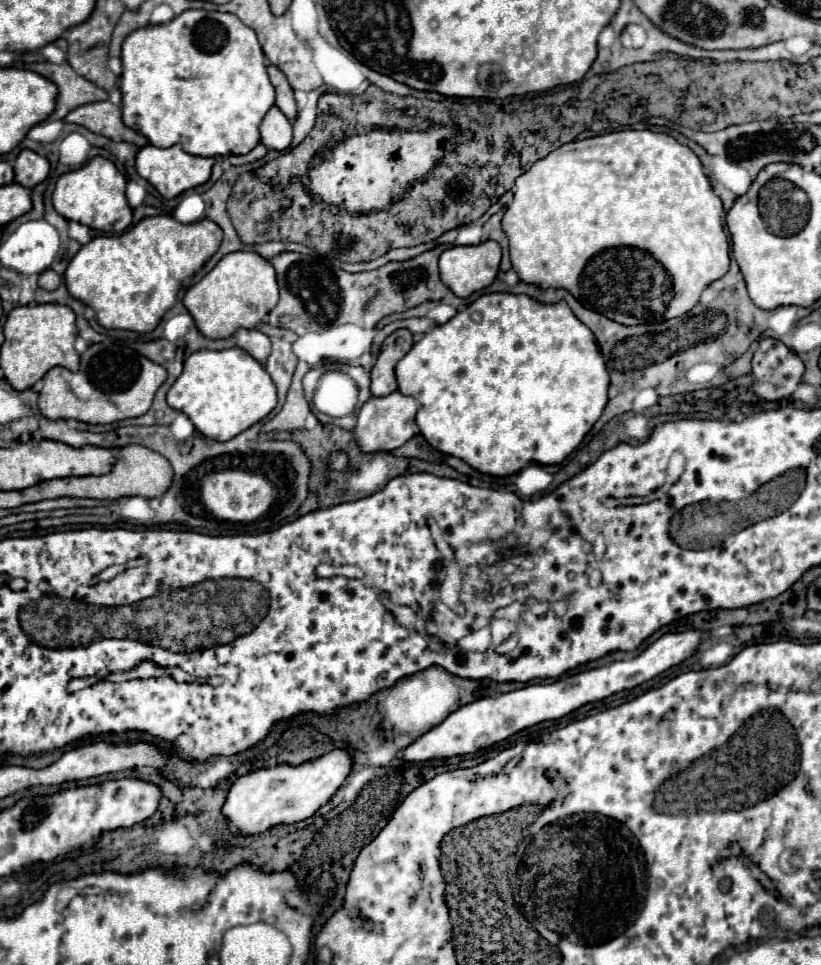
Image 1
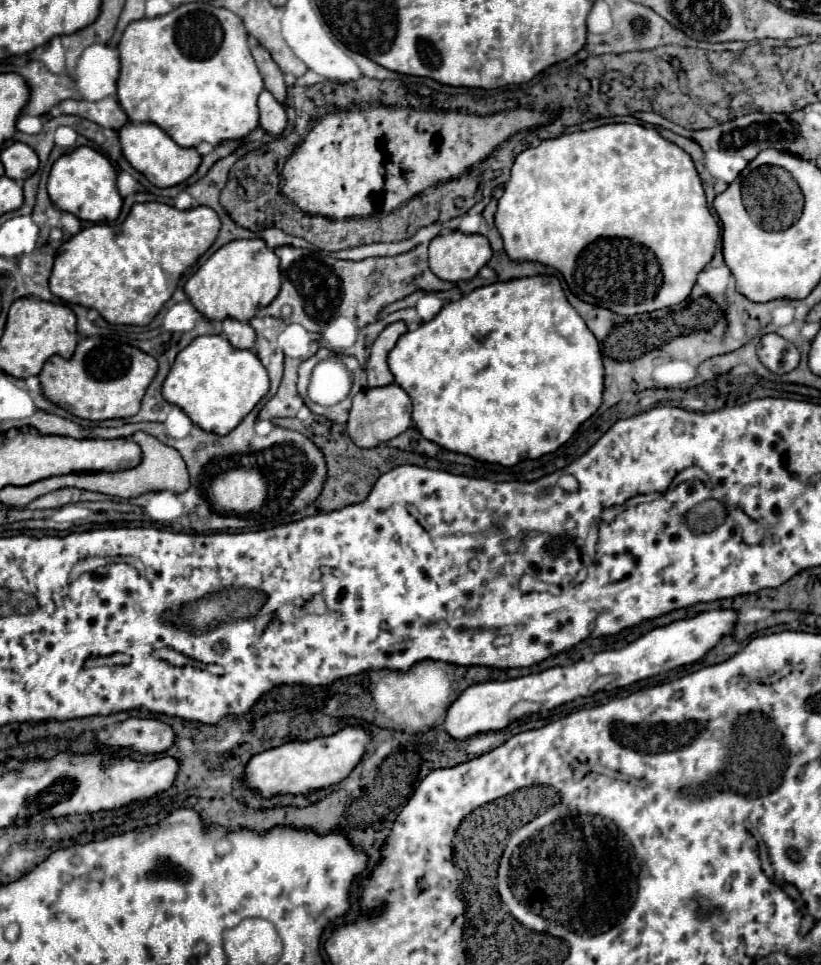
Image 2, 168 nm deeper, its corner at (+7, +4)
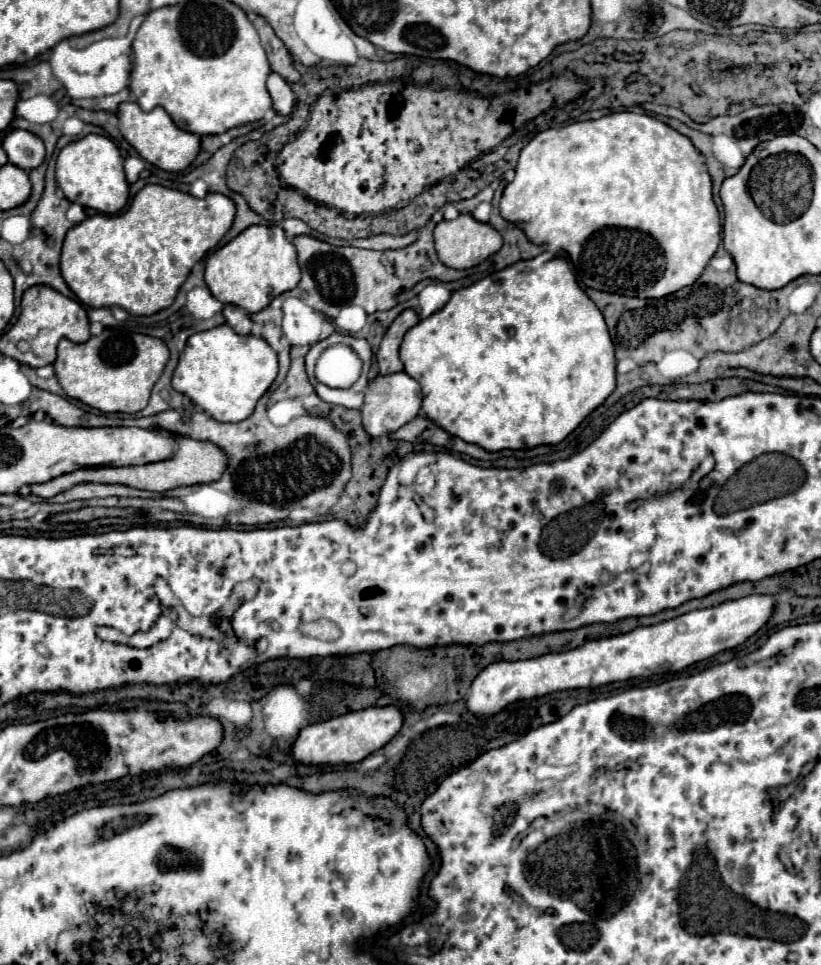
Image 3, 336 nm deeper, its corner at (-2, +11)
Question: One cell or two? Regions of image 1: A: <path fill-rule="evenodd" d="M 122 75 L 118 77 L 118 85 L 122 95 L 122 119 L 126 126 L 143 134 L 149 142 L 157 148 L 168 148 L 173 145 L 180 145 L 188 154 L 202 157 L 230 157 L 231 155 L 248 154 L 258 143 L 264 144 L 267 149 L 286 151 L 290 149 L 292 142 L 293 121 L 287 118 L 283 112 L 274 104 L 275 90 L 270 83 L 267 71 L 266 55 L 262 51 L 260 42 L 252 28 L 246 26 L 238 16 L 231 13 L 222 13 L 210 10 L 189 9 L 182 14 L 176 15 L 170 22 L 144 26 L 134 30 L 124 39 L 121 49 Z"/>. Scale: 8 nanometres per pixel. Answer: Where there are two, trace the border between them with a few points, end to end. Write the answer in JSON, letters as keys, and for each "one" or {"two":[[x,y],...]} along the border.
{"A":{"two":[[274,105],[263,115],[259,123],[258,130],[261,142]]}}

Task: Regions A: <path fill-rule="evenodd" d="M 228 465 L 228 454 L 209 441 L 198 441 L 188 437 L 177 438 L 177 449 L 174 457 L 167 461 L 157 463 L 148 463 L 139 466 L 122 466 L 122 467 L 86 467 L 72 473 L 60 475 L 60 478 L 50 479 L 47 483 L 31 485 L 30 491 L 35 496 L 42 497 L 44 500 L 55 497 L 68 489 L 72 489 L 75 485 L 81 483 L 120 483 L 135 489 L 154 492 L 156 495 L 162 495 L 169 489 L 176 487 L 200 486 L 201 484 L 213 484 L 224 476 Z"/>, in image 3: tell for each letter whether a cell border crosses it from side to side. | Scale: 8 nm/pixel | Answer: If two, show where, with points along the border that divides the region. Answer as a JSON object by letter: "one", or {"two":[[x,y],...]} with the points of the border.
{"A":"one"}

